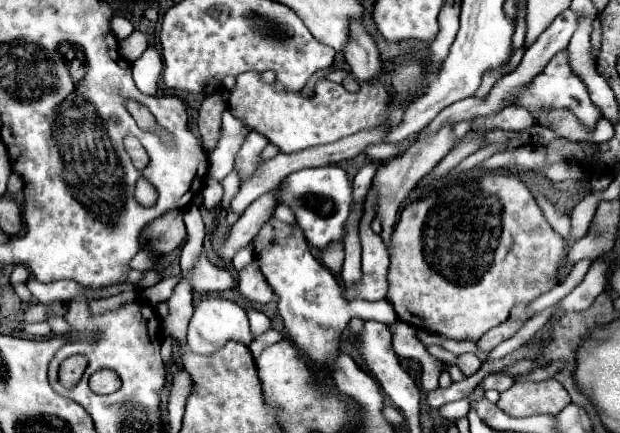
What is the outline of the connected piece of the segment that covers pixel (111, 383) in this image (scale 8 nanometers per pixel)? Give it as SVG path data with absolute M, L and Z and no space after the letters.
M112 370L112 378L90 378L89 386L97 394L111 394L121 387L121 381Z

